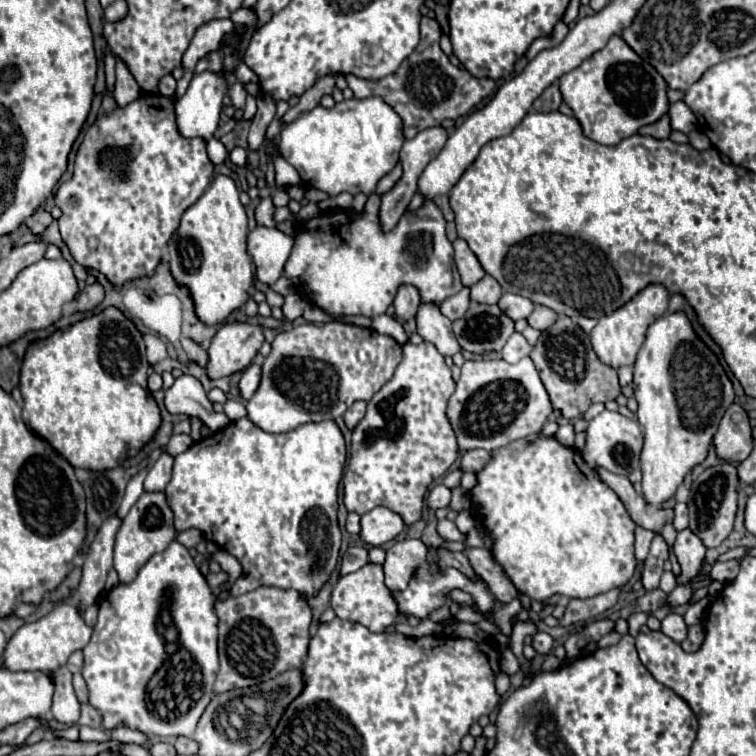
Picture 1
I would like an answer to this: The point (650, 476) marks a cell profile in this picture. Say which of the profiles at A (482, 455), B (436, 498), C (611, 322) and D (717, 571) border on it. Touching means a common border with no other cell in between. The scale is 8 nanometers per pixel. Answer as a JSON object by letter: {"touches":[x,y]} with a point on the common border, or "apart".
{"A":"apart","B":"apart","C":{"touches":[645,335]},"D":"apart"}

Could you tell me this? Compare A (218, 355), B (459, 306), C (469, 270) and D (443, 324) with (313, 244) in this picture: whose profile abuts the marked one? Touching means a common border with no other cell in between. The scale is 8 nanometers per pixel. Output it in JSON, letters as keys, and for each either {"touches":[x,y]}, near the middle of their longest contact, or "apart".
{"A":"apart","B":{"touches":[451,295]},"C":{"touches":[454,264]},"D":{"touches":[429,301]}}

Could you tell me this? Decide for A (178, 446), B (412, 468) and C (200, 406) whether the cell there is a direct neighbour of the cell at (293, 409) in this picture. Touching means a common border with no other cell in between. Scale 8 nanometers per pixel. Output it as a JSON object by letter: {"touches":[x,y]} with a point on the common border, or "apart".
{"A":"apart","B":{"touches":[391,375]},"C":"apart"}

